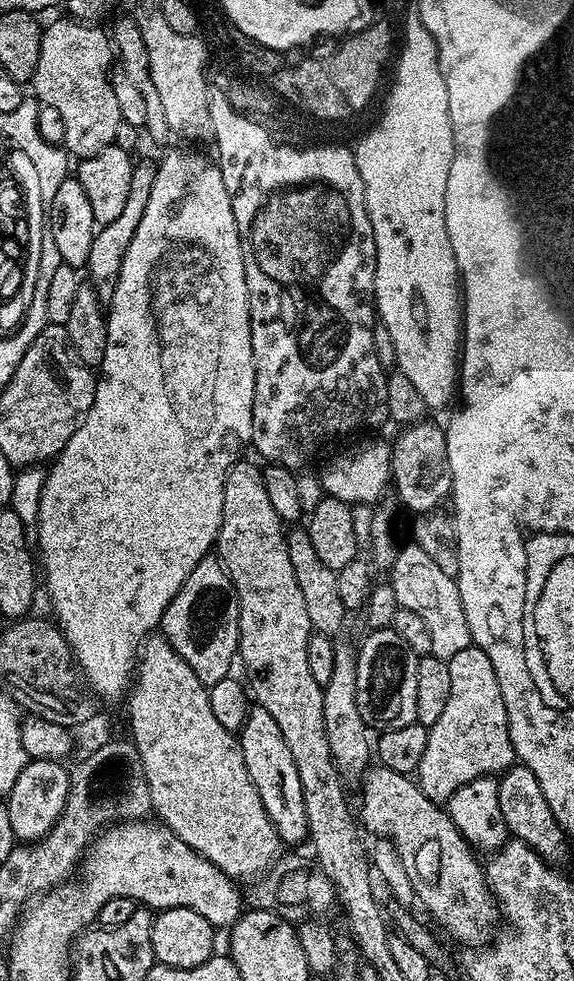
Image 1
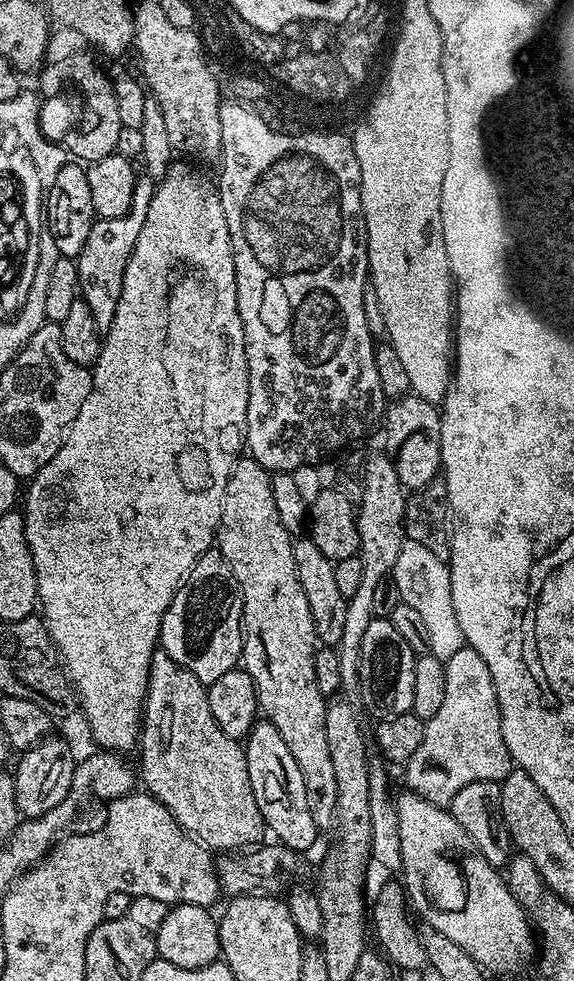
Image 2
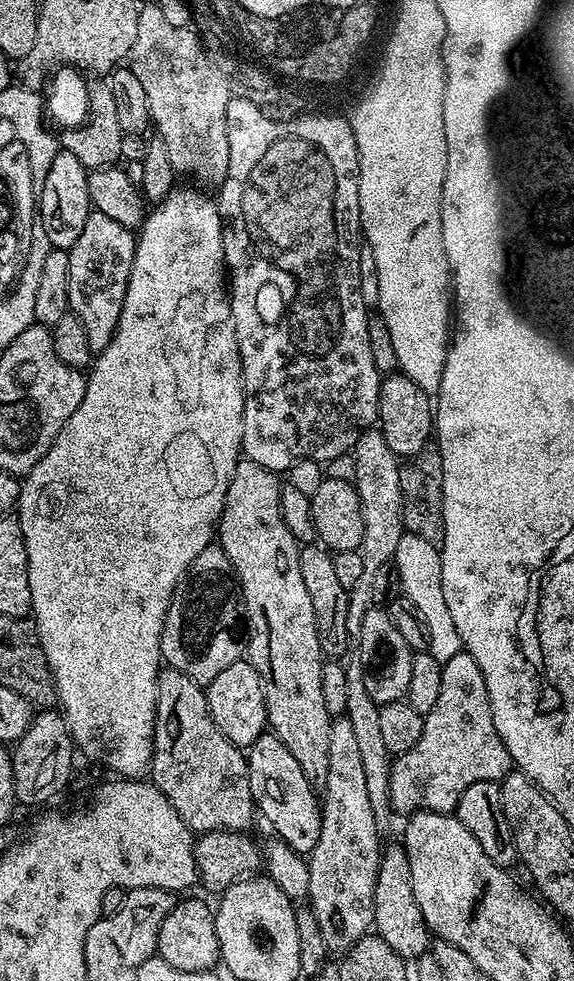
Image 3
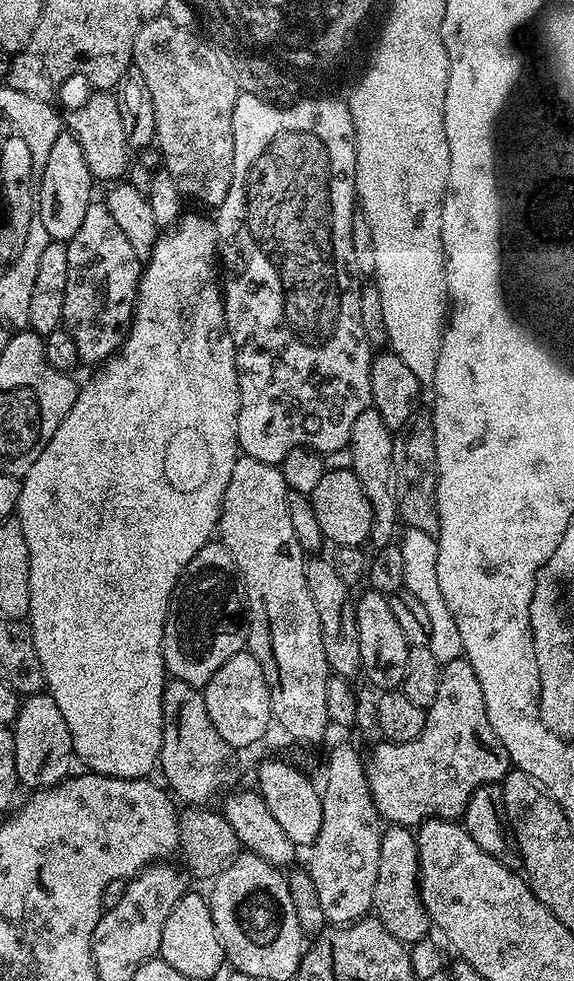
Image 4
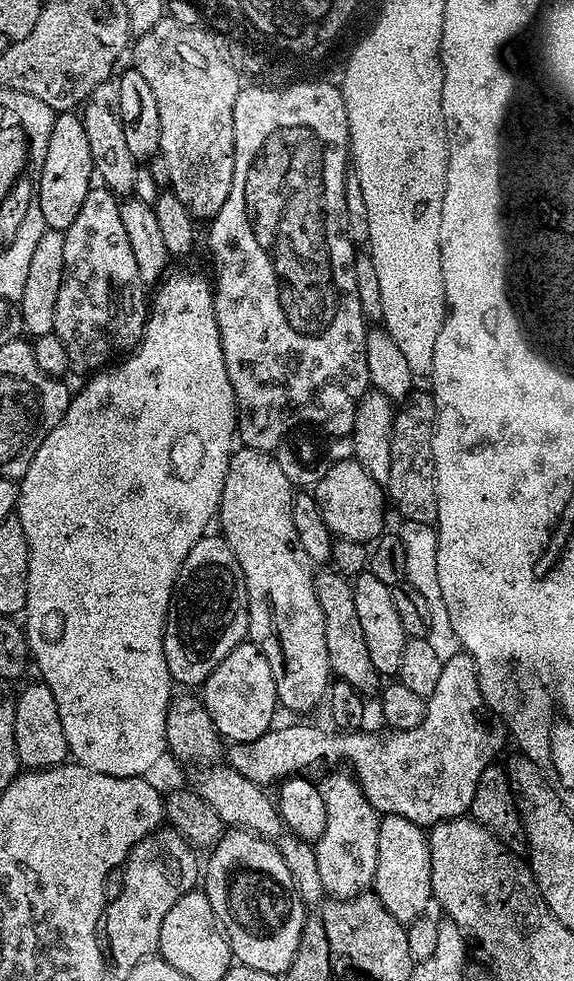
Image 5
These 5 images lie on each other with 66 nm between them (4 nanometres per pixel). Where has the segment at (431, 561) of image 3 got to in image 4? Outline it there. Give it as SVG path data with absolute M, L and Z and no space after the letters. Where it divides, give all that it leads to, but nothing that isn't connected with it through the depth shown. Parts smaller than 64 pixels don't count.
M405 527L403 532L398 540L402 550L402 578L404 587L410 590L410 594L418 594L426 615L430 617L430 638L426 647L441 658L463 657L462 634L458 634L458 626L450 614L450 606L446 606L446 598L442 598L442 590L438 590L437 537L426 534L426 530L414 530L410 527Z

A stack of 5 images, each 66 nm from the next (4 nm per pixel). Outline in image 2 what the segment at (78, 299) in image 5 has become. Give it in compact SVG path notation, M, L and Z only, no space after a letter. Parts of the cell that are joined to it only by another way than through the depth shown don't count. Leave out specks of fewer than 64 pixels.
M147 178L137 179L132 205L127 214L118 218L93 220L90 234L86 238L86 246L82 246L79 256L75 257L78 270L78 296L90 308L97 329L108 329L114 318L114 310L118 310L122 278L126 274L130 254L138 242L138 234L142 234L142 222L146 222L146 210L150 210L150 202L155 193L156 184L153 181Z

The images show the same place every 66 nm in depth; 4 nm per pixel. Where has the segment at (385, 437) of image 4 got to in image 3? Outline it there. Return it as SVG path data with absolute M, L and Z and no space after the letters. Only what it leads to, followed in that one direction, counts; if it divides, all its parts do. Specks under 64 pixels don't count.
M379 430L361 432L350 456L351 459L356 459L352 468L356 471L354 483L360 499L360 513L362 514L362 542L358 549L362 554L362 579L349 591L348 609L346 610L348 643L356 646L359 645L362 634L362 618L366 616L366 610L374 604L372 598L374 574L378 574L378 570L382 570L395 561L398 538L402 538L405 532L402 518L404 495L400 485L401 457L396 456L394 450L390 450L390 446L386 446L386 438Z

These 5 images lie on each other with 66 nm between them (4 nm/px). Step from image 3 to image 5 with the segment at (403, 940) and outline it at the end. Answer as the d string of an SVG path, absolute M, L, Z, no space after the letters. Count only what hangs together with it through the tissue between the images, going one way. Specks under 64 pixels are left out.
M381 815L378 826L378 866L374 881L376 897L386 910L402 925L421 919L433 903L430 882L430 846L428 832L410 818Z

